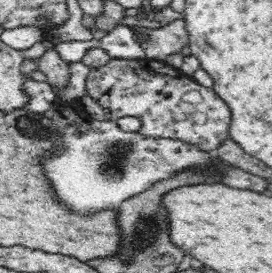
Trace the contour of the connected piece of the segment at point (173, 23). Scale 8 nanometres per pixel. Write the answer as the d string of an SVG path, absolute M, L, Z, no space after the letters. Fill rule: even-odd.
M174 16L158 28L134 26L134 40L152 60L165 61L168 54L180 52L188 45L188 31L183 18Z

